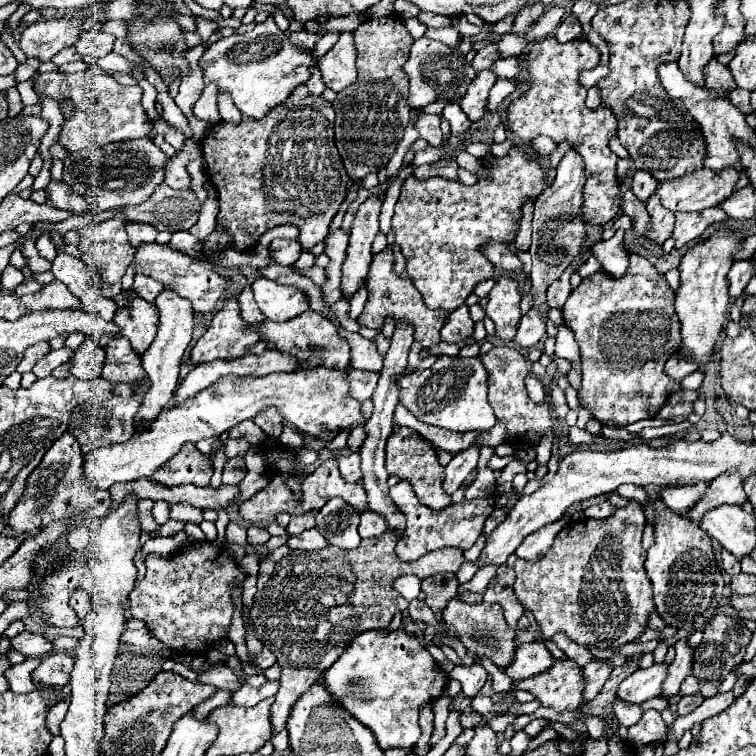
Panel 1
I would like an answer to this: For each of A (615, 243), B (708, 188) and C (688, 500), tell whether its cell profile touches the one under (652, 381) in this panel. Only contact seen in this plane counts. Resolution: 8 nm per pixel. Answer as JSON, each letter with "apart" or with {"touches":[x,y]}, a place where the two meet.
{"A":{"touches":[623,275]},"B":"apart","C":"apart"}

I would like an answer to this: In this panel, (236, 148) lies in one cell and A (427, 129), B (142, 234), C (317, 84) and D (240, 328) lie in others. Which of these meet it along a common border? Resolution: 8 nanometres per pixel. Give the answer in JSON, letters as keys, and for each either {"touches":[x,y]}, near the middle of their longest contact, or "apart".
{"A":"apart","B":"apart","C":{"touches":[310,92]},"D":"apart"}

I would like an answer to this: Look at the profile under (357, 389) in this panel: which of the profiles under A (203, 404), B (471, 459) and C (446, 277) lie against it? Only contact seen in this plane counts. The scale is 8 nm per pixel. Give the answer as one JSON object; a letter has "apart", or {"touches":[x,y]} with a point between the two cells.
{"A":{"touches":[348,389]},"B":"apart","C":"apart"}

